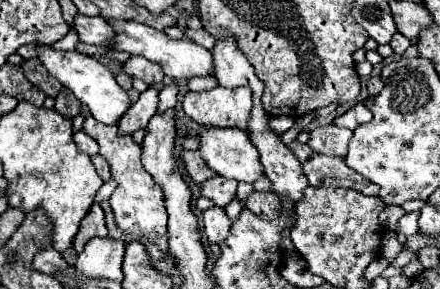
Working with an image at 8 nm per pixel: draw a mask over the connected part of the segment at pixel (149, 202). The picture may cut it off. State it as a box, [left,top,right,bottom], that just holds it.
[82,108,168,252]

